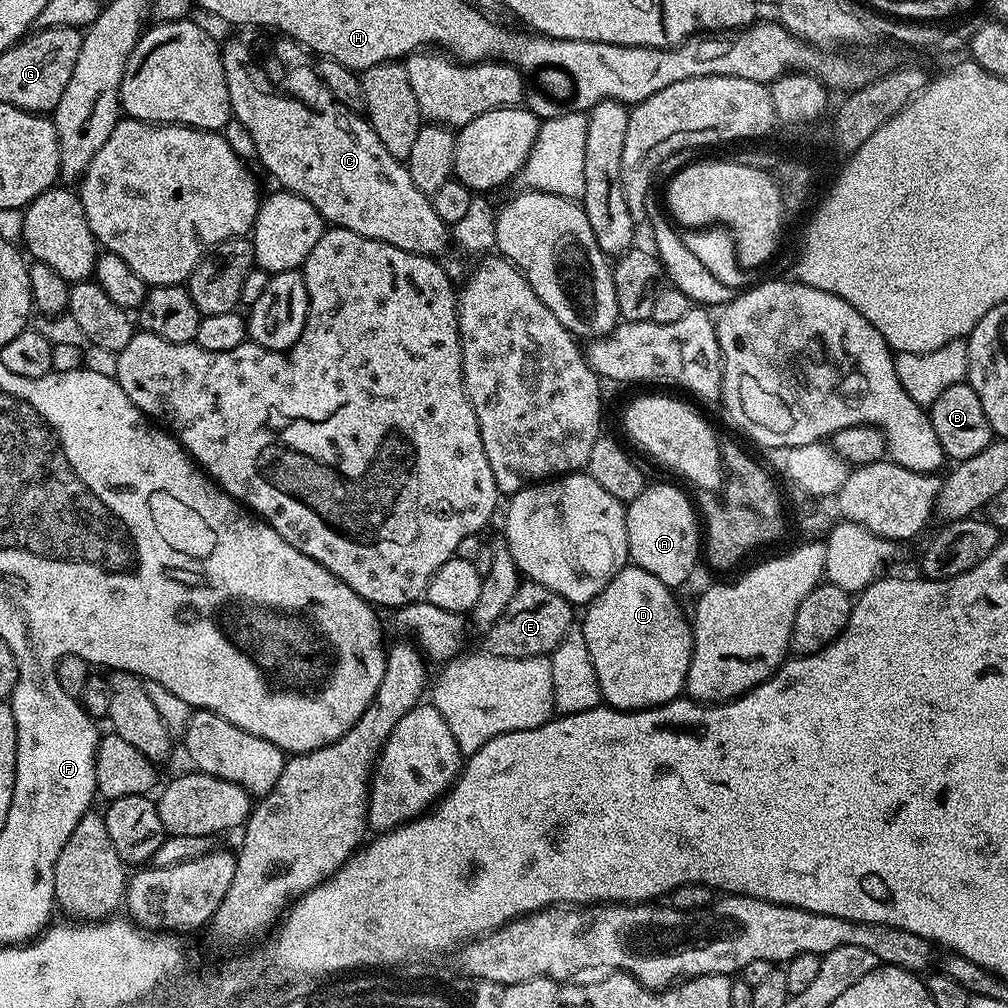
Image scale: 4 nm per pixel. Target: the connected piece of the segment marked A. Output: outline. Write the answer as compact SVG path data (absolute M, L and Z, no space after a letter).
M649 483L643 488L641 492L636 495L634 499L627 505L626 508L626 534L628 535L628 555L630 557L631 563L635 567L646 570L650 574L654 574L654 578L658 578L658 582L662 582L673 590L679 589L679 584L684 584L692 576L692 571L696 568L696 559L701 559L702 556L702 524L696 521L696 512L692 509L692 504L688 501L688 496L680 488L675 488L672 484L652 484Z

